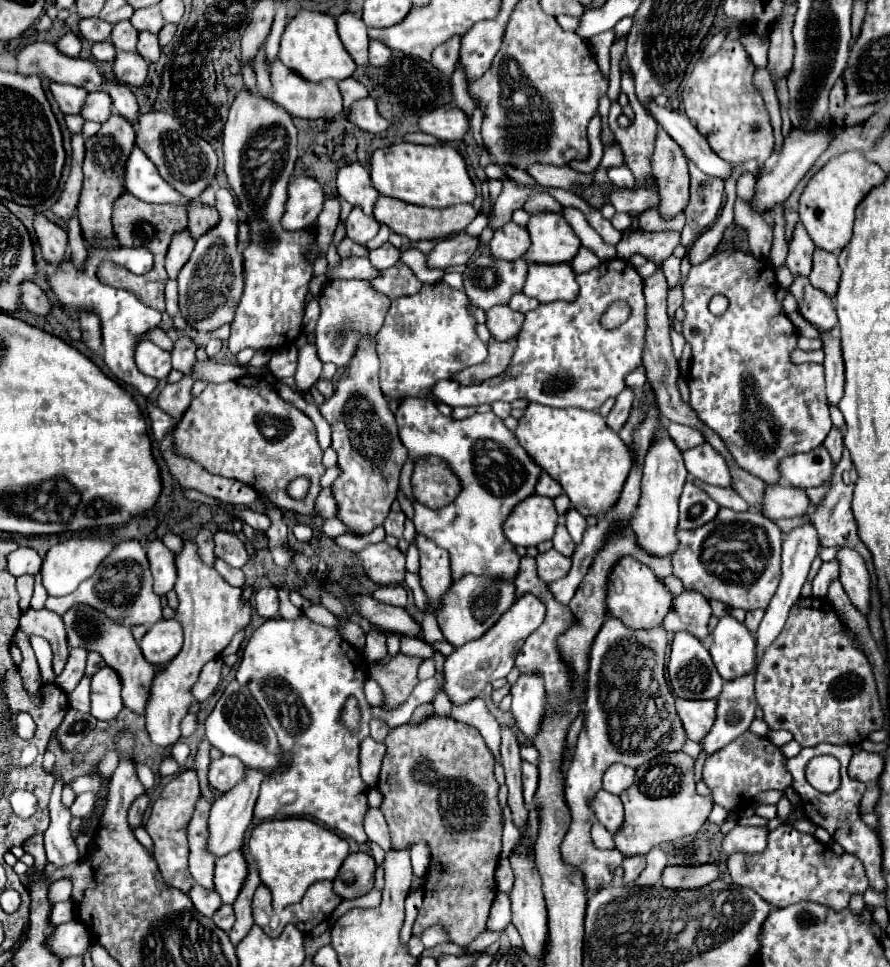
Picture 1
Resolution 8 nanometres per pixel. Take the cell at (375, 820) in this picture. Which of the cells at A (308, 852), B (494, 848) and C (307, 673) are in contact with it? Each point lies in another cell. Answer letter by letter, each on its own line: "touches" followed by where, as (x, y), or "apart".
A: apart
B: touches (387, 827)
C: touches (362, 823)

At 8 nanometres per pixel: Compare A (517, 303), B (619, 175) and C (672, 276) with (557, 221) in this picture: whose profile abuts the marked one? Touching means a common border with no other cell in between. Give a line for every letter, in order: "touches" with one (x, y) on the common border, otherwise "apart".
A: apart
B: apart
C: apart

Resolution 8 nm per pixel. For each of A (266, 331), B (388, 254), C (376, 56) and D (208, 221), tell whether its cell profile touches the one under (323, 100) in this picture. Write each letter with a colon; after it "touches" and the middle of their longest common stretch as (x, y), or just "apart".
A: touches (283, 108)
B: apart
C: apart
D: apart

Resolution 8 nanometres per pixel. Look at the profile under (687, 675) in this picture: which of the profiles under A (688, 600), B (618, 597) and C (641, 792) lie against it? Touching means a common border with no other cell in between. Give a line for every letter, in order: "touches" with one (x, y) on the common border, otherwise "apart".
A: touches (692, 635)
B: apart
C: apart

